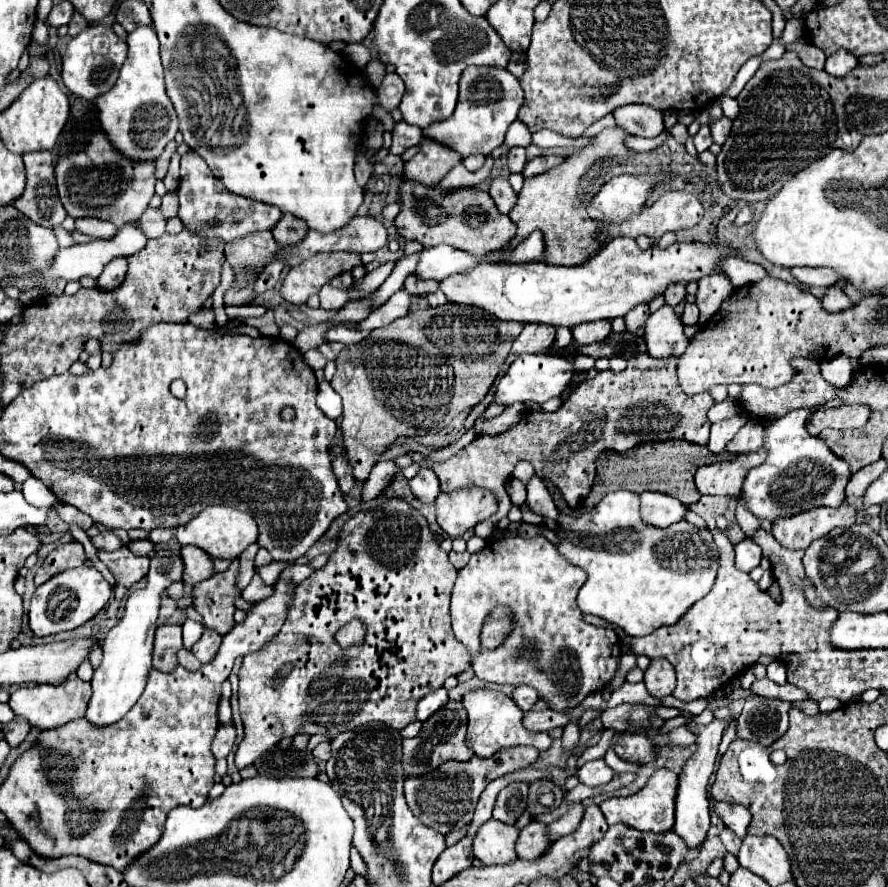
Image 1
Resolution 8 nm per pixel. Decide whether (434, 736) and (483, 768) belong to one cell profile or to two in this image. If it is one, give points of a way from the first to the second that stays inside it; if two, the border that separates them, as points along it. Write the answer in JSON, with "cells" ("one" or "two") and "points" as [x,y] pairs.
{"cells":"two","points":[[406,778],[410,776],[423,776],[425,773],[433,772],[448,760],[468,761],[474,754]]}

